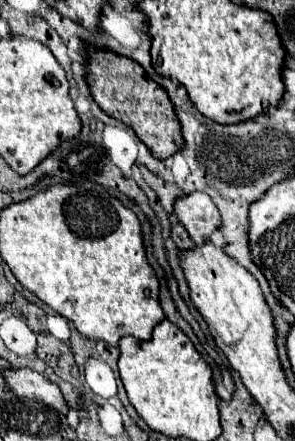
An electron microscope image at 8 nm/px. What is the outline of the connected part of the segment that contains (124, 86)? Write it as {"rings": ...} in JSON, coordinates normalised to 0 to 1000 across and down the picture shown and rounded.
{"rings":[[[305,111],[298,188],[305,188],[305,211],[339,238],[339,247],[373,265],[447,288],[468,315],[515,342],[529,361],[556,365],[617,338],[617,297],[590,252],[590,234],[563,215],[556,197],[522,188],[468,143],[373,116]]]}

